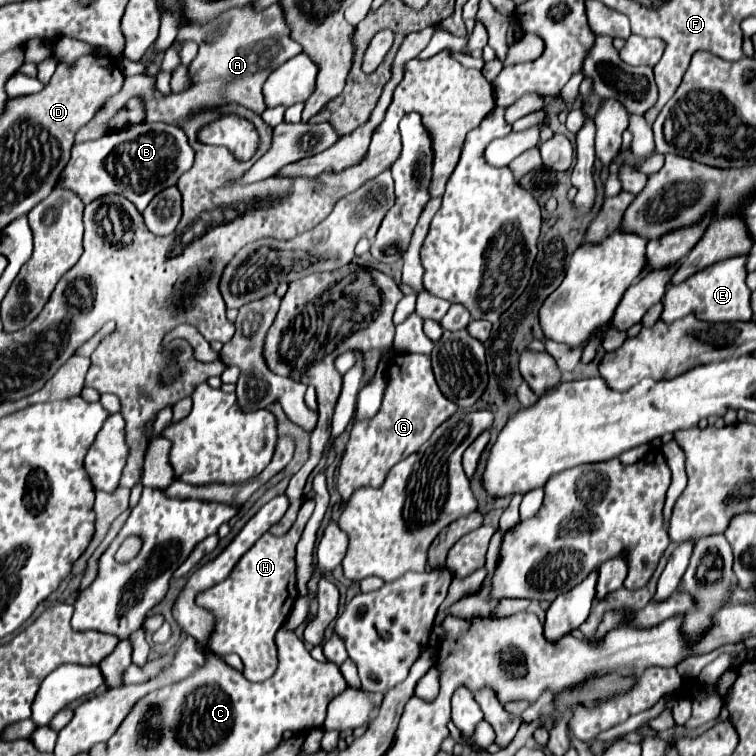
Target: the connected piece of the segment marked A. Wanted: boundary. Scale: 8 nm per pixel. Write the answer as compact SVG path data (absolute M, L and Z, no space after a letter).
M278 3L270 5L262 13L254 13L252 5L246 5L242 9L230 9L216 17L214 21L206 25L184 25L176 37L176 41L196 41L198 43L198 55L188 65L188 77L190 87L180 93L168 93L162 95L156 87L156 75L134 75L126 77L124 89L108 99L108 103L98 111L98 115L84 125L76 133L76 141L88 141L88 139L100 139L108 133L108 121L116 117L116 113L130 101L132 97L140 97L144 101L146 121L164 121L164 123L180 123L196 109L210 109L210 107L222 107L222 105L240 105L254 113L262 113L264 99L262 99L262 83L268 79L268 75L278 69L282 63L286 63L290 57L298 55L302 47L288 37L288 27L284 23L284 15Z

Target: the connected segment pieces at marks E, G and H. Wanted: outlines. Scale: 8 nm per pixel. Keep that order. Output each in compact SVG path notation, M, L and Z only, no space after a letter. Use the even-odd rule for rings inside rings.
M732 257L732 259L720 261L716 265L710 265L702 271L694 273L684 283L668 287L666 299L664 299L662 321L672 323L686 315L694 315L698 321L706 321L706 323L750 321L752 309L750 309L750 289L744 283L744 279L746 279L744 261L746 261L746 257Z
M394 353L388 367L388 385L384 391L380 411L368 419L352 425L350 441L346 445L340 471L338 491L344 501L360 487L380 487L388 471L416 453L436 431L436 427L458 411L454 401L448 401L436 385L430 357L418 353Z
M306 499L300 507L300 515L296 519L296 523L292 525L292 529L282 535L282 537L274 537L270 533L264 533L238 561L238 565L232 569L232 575L228 575L222 583L198 593L196 603L200 607L206 607L208 611L212 611L214 615L214 629L208 637L208 645L214 653L226 655L226 653L238 653L242 663L244 663L244 677L248 681L264 681L268 677L274 675L276 665L278 665L278 651L276 651L276 643L274 643L274 635L278 631L278 627L286 621L292 605L294 605L294 597L298 597L298 589L296 589L296 543L304 531L306 521L310 519L314 511L314 499Z

